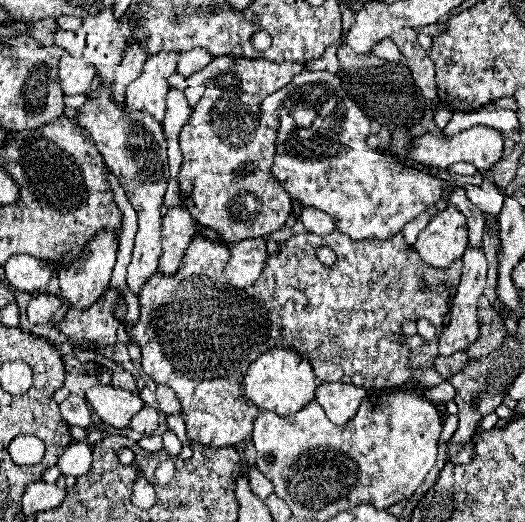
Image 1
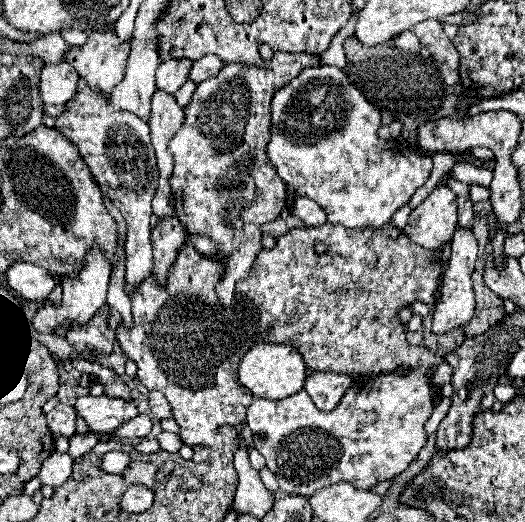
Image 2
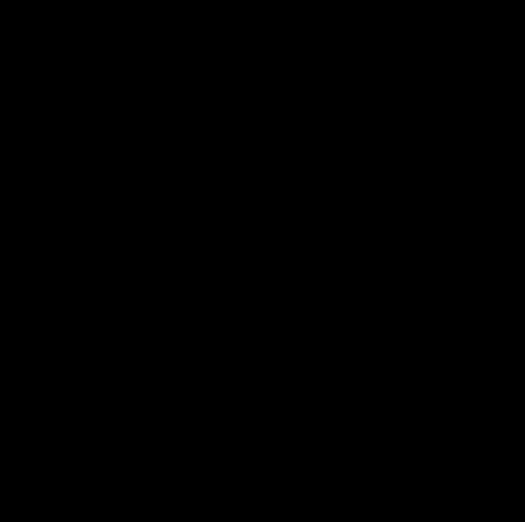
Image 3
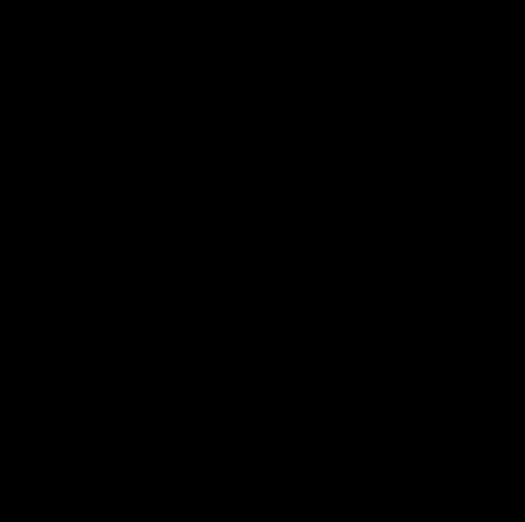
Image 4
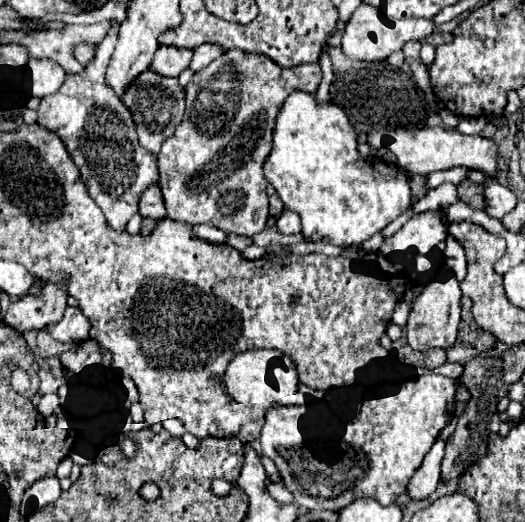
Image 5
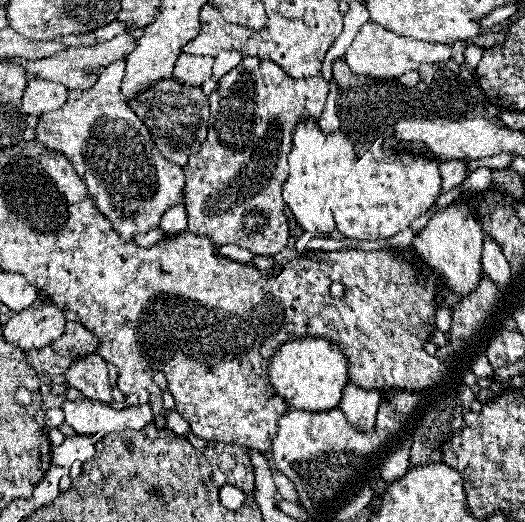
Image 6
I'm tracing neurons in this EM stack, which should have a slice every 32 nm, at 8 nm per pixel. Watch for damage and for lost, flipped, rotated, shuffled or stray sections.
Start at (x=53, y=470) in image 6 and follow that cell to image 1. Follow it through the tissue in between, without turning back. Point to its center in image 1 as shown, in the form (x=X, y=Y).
(x=76, y=461)

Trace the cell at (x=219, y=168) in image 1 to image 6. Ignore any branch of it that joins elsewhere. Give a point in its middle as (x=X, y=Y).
(x=236, y=192)

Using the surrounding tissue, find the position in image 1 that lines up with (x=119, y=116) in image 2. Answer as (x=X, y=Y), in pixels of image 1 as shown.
(x=133, y=110)

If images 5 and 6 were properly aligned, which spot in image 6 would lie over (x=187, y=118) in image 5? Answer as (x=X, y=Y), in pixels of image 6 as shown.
(x=210, y=132)

